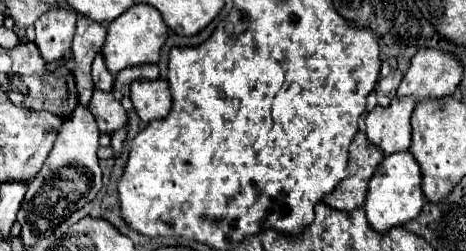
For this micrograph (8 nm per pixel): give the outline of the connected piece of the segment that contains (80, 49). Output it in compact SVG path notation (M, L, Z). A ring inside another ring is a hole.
M80 17L76 25L76 35L72 41L72 57L76 63L74 77L78 85L78 95L80 95L80 105L88 105L94 85L92 85L92 75L90 75L90 65L96 53L102 49L106 41L106 27L102 23L96 23L88 17Z

